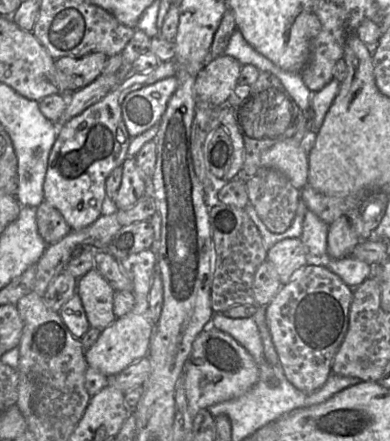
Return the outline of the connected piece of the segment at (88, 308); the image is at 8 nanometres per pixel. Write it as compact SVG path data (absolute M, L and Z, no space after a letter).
M94 268L78 279L77 294L81 298L90 327L102 331L117 319L114 314L115 292Z

